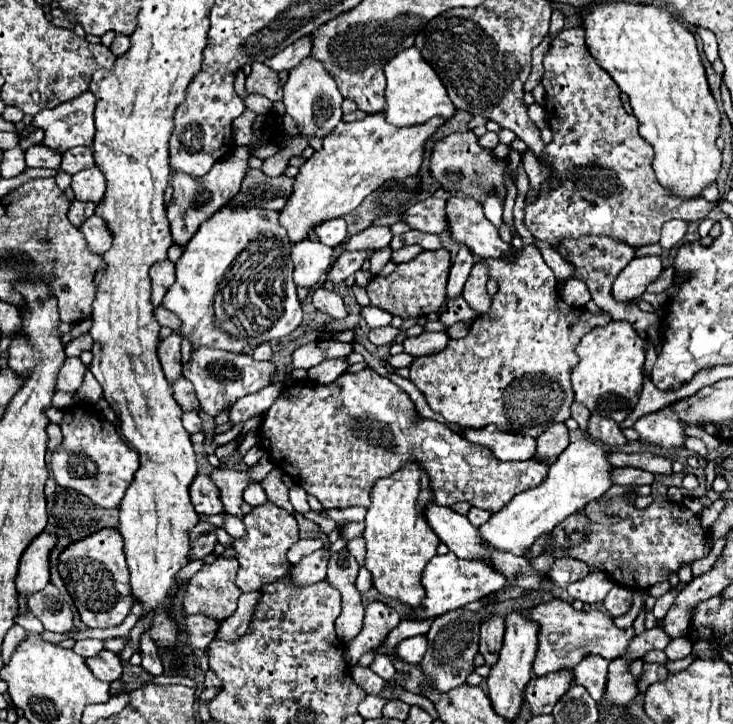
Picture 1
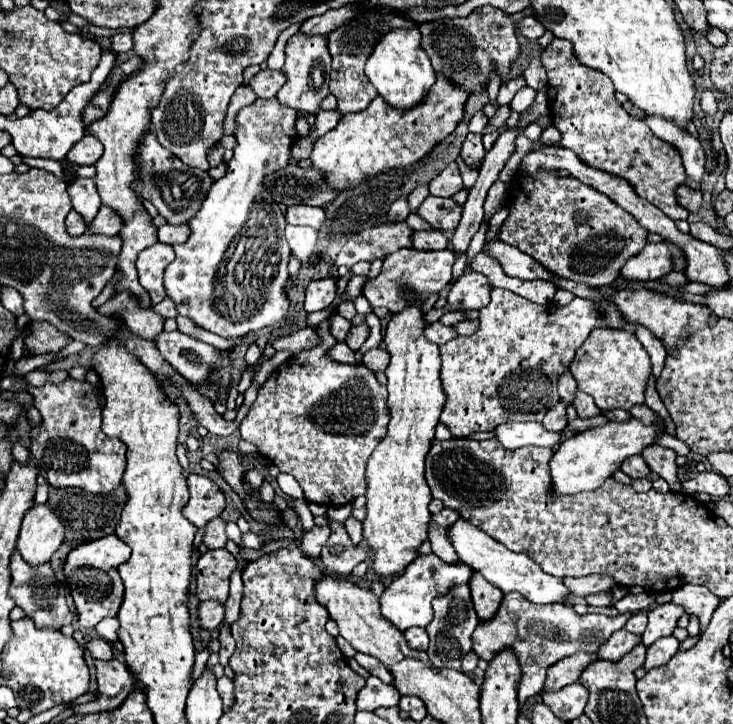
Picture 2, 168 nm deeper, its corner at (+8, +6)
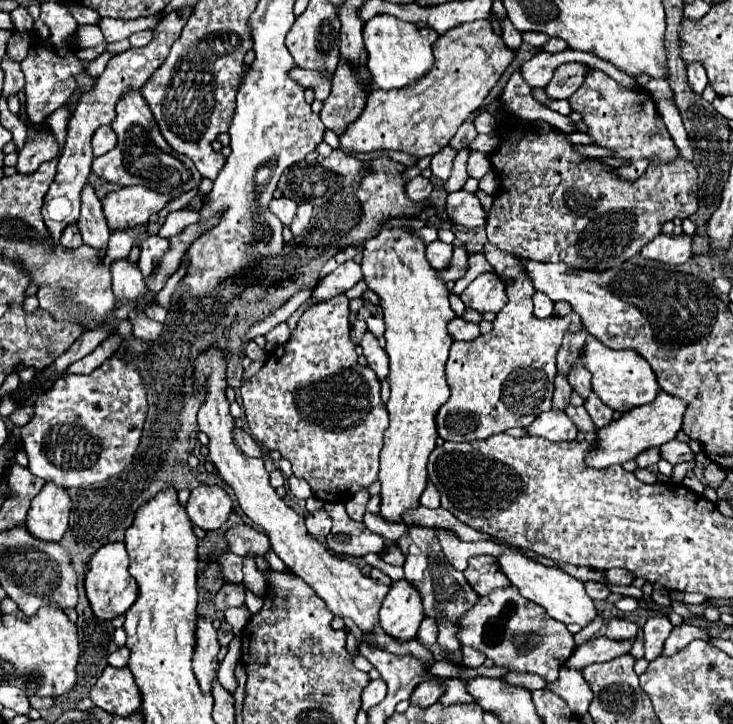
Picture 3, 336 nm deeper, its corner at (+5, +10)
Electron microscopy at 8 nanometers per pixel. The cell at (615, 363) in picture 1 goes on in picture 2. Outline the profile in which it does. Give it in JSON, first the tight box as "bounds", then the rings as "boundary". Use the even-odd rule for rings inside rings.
{"bounds":[570,326,650,410],"boundary":[[[610,326],[594,328],[586,342],[576,350],[576,358],[570,364],[570,374],[578,382],[578,388],[590,394],[600,410],[630,410],[634,404],[642,404],[650,372],[650,358],[634,332]]]}

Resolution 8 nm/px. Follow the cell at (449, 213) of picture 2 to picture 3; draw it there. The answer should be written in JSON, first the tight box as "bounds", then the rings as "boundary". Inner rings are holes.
{"bounds":[445,190,487,230],"boundary":[[[465,190],[451,192],[447,196],[445,212],[447,212],[451,222],[461,224],[461,226],[471,228],[471,230],[485,226],[485,222],[487,222],[487,212],[483,210],[479,198],[471,192],[465,192]]]}

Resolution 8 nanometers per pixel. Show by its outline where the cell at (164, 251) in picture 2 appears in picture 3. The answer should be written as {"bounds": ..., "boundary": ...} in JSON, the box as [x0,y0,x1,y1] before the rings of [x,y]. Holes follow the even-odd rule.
{"bounds":[139,236,169,278],"boundary":[[[149,236],[141,244],[141,256],[139,256],[139,270],[143,272],[145,278],[149,278],[159,264],[161,256],[169,250],[169,240],[161,236]]]}

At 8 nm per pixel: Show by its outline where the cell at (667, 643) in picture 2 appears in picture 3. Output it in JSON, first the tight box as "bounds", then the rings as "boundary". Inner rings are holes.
{"bounds":[663,622,711,656],"boundary":[[[683,622],[681,626],[675,626],[673,632],[669,634],[669,638],[665,642],[665,648],[663,648],[663,654],[673,656],[679,650],[683,650],[689,642],[693,642],[693,640],[705,640],[707,642],[709,638],[711,638],[711,634],[707,634],[705,628],[699,628],[699,626]]]}

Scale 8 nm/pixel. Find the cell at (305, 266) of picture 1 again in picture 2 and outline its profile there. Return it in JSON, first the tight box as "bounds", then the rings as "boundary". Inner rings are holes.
{"bounds":[286,226,318,262],"boundary":[[[286,226],[286,240],[290,244],[292,254],[302,262],[310,262],[312,252],[318,242],[318,232],[310,226]]]}

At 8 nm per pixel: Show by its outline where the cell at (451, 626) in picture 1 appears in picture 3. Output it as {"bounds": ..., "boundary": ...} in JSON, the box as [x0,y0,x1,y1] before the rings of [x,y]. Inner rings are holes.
{"bounds":[399,526,479,652],"boundary":[[[409,526],[407,534],[399,538],[399,548],[405,554],[405,578],[415,582],[415,588],[419,590],[421,598],[423,598],[423,608],[425,614],[431,618],[437,618],[439,624],[439,638],[437,644],[445,650],[445,652],[455,652],[461,648],[459,640],[457,640],[457,618],[461,618],[471,606],[475,606],[475,602],[479,600],[479,596],[475,594],[475,590],[469,586],[469,582],[465,580],[463,572],[457,572],[447,556],[441,550],[441,544],[435,536],[433,528],[423,528],[423,526]]]}

